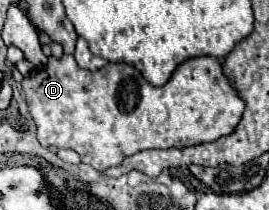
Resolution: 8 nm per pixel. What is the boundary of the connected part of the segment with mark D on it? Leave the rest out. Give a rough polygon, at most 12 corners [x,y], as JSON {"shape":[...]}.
{"shape":[[49,56],[21,90],[41,146],[95,170],[231,134],[219,60],[161,88],[129,64]]}

